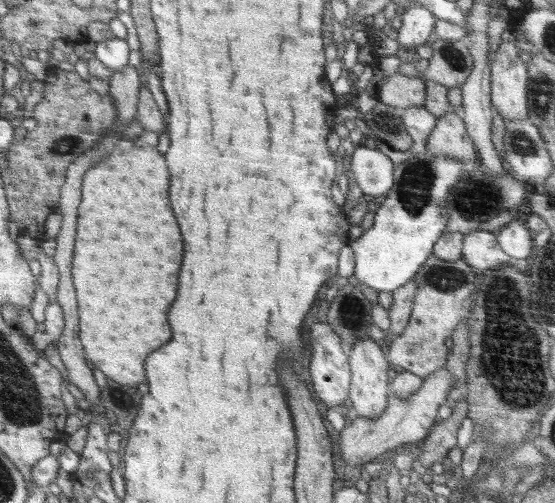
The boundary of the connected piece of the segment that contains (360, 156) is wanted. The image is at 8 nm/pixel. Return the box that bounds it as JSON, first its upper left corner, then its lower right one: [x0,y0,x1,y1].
[351,146,395,198]

